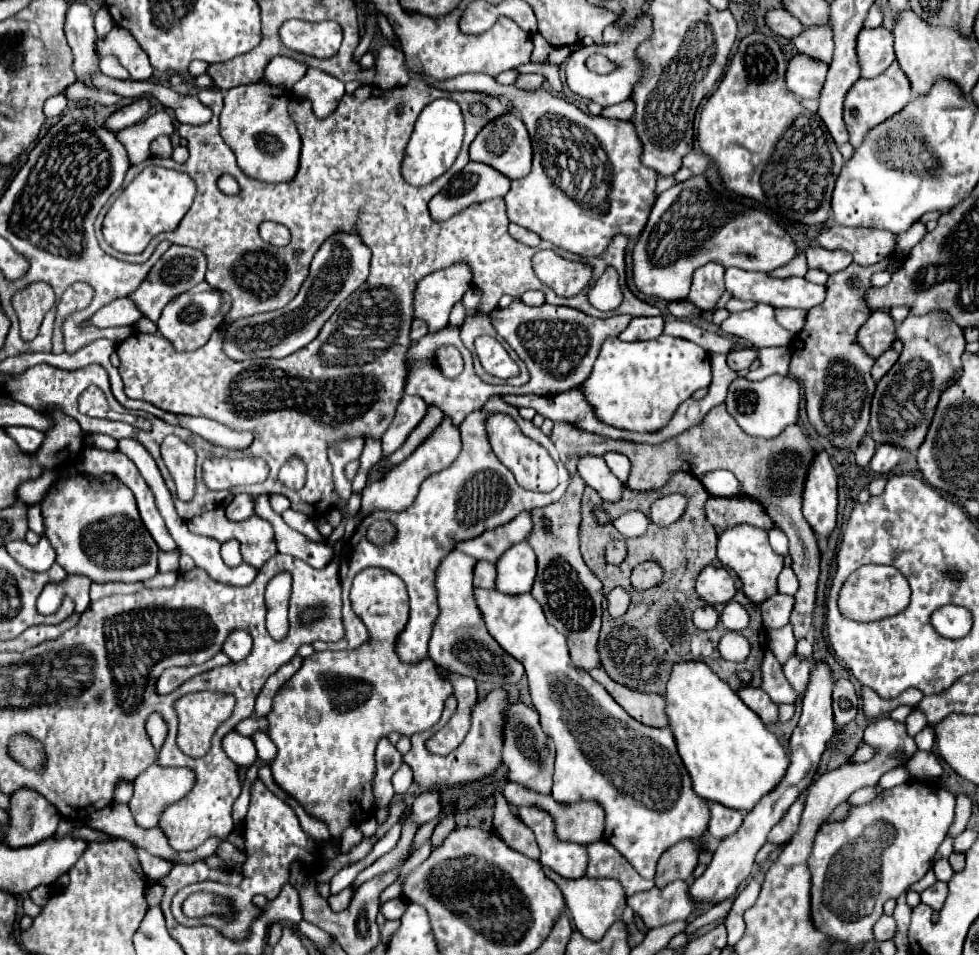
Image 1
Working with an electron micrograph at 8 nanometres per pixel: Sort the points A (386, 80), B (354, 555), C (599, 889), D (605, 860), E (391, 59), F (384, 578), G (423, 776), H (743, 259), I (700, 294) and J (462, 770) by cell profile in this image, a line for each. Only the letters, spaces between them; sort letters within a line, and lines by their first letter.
A E
B
C
D
F
G J
H
I

